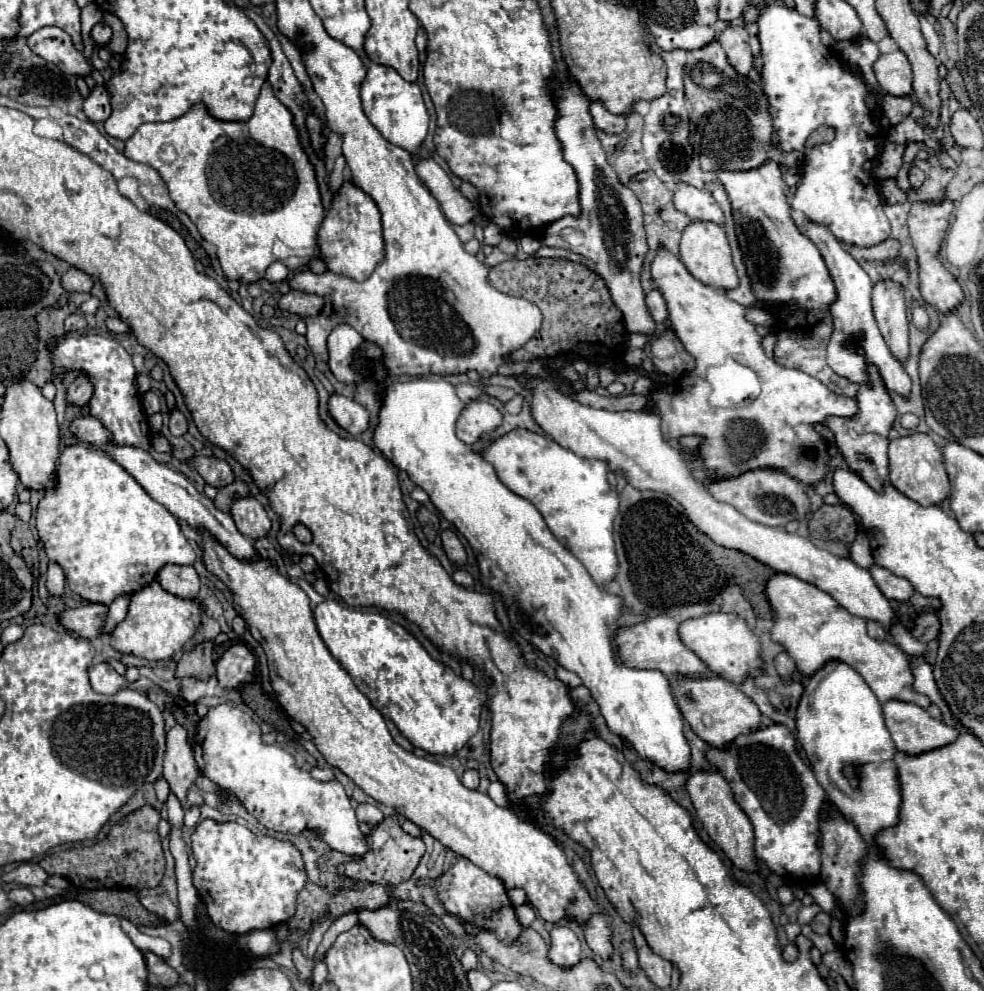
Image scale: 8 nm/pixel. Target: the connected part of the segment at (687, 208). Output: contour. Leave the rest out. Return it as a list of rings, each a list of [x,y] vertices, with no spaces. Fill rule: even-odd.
[[[679,181],[673,191],[673,205],[681,213],[689,215],[693,221],[715,221],[723,223],[723,211],[711,197],[711,193],[701,191],[689,183]]]

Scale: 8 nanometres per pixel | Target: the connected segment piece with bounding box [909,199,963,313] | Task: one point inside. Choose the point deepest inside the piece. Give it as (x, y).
(928, 222)

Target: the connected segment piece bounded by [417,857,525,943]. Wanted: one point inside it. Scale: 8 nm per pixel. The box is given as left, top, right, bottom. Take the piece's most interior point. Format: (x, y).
(467, 892)

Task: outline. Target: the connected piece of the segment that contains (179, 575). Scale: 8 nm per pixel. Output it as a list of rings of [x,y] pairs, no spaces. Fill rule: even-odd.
[[[163,565],[159,569],[157,581],[165,591],[181,599],[195,599],[201,587],[197,571],[193,567],[181,567],[181,565]]]

